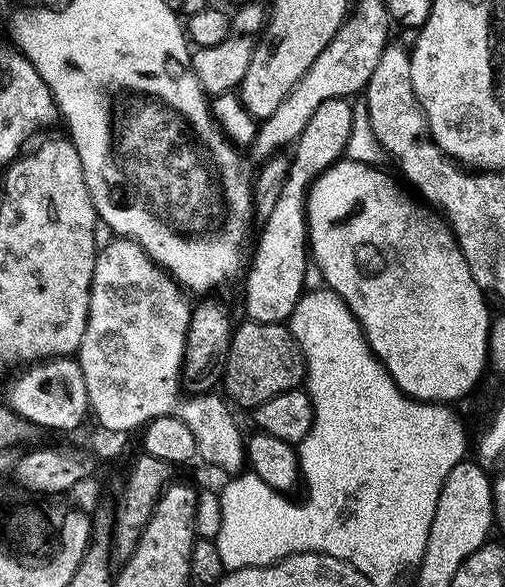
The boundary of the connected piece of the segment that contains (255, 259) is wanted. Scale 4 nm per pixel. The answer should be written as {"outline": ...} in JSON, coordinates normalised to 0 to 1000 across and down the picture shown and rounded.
{"outline":[[[653,167],[634,177],[626,191],[610,206],[602,223],[582,244],[586,257],[578,261],[572,298],[562,308],[554,334],[541,346],[541,353],[525,365],[527,376],[507,414],[507,424],[495,438],[493,458],[485,463],[487,489],[483,492],[485,538],[519,552],[568,549],[584,530],[584,521],[598,508],[606,486],[606,462],[614,453],[612,394],[606,380],[606,329],[612,317],[640,296],[661,276],[681,262],[689,235],[695,232],[701,211],[699,177],[687,167]]]}

